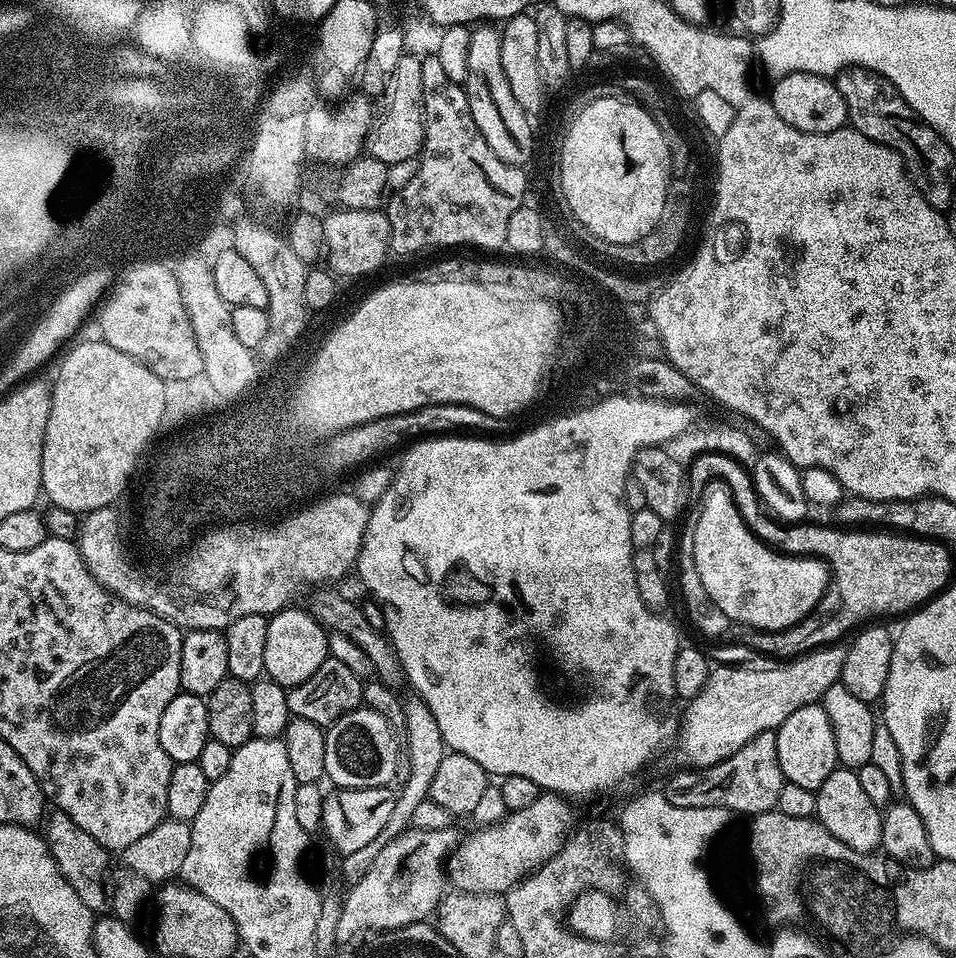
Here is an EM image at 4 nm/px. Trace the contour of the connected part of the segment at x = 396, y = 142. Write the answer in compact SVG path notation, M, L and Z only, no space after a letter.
M404 54L397 62L392 88L392 105L384 117L377 119L371 125L371 131L366 137L367 155L378 158L384 164L395 166L415 161L424 144L424 95L422 94L421 57Z

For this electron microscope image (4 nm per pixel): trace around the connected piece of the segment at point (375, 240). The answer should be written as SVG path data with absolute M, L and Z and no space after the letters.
M340 208L329 216L323 217L322 249L323 259L329 272L337 277L368 276L376 272L384 264L384 259L390 256L388 239L390 238L390 222L387 215L380 210L354 210Z

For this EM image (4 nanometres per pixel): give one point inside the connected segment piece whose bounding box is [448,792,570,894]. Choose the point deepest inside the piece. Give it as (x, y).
(493, 860)

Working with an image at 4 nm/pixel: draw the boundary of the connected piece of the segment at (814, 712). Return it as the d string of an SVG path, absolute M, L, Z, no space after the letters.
M817 702L794 710L794 714L790 714L790 718L786 718L786 722L782 722L782 726L775 729L775 733L778 742L778 766L782 766L782 774L787 783L806 786L806 790L815 792L838 767L838 746L834 746L834 730L830 726L830 718L826 716L823 703Z

